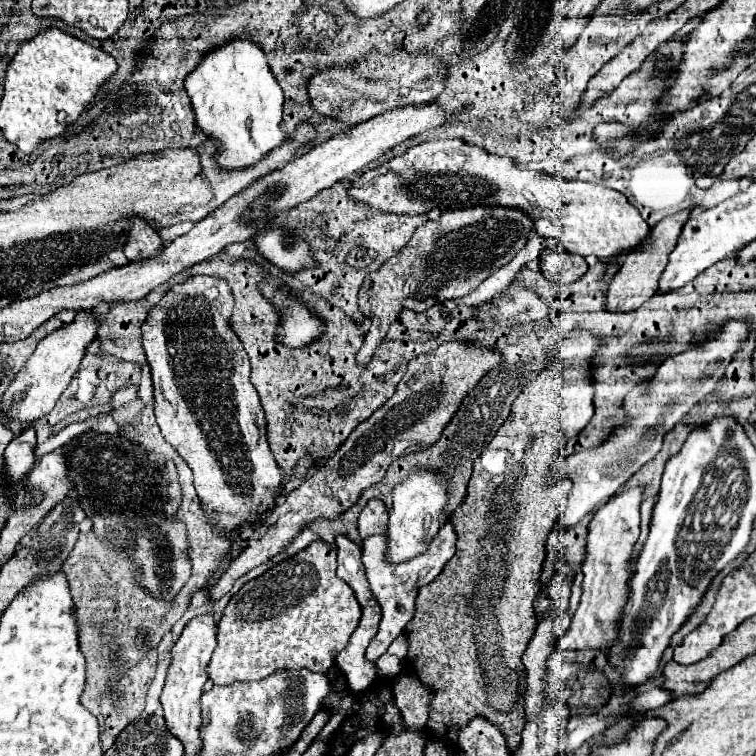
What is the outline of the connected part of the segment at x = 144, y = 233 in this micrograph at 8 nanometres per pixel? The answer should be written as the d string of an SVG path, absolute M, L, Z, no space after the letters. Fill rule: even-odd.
M133 219L133 233L129 233L129 241L125 245L125 257L129 261L141 261L141 259L151 259L161 255L163 241L149 225L143 221Z

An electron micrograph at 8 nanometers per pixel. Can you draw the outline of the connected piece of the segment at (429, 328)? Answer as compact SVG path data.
M441 303L433 305L431 309L423 311L423 313L413 313L413 311L405 309L401 313L399 321L409 329L413 327L413 329L419 329L419 331L425 331L425 333L439 333L449 321L449 311Z

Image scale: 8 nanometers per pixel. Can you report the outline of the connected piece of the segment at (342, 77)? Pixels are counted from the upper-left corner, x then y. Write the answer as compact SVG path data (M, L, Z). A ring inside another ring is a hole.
M401 49L395 51L391 57L373 53L369 59L363 59L361 65L355 65L353 69L331 69L311 77L311 107L325 117L335 117L335 121L355 125L389 109L389 101L383 101L383 89L389 89L389 93L395 95L395 107L425 103L437 97L443 89L443 71L445 69L439 67L433 57L413 57Z

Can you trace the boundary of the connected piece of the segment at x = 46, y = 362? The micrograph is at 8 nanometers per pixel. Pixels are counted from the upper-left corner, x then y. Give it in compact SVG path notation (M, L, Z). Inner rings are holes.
M77 311L75 321L69 325L63 325L61 329L47 335L43 341L39 341L35 353L27 359L23 369L15 375L7 391L1 399L1 413L9 417L9 429L19 435L23 429L27 429L35 419L47 415L61 393L67 389L67 385L73 379L73 373L79 369L79 363L85 355L85 349L97 335L97 321L93 317L93 311Z

